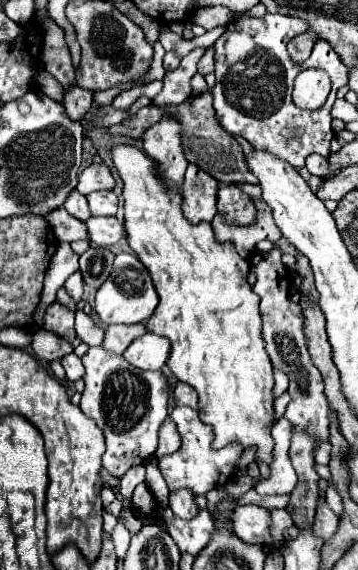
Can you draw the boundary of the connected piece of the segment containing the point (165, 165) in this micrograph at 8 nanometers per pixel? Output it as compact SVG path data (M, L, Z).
M164 114L154 126L150 126L142 140L144 152L160 164L160 172L166 178L168 186L182 186L186 172L186 158L180 140L180 122L172 114Z

